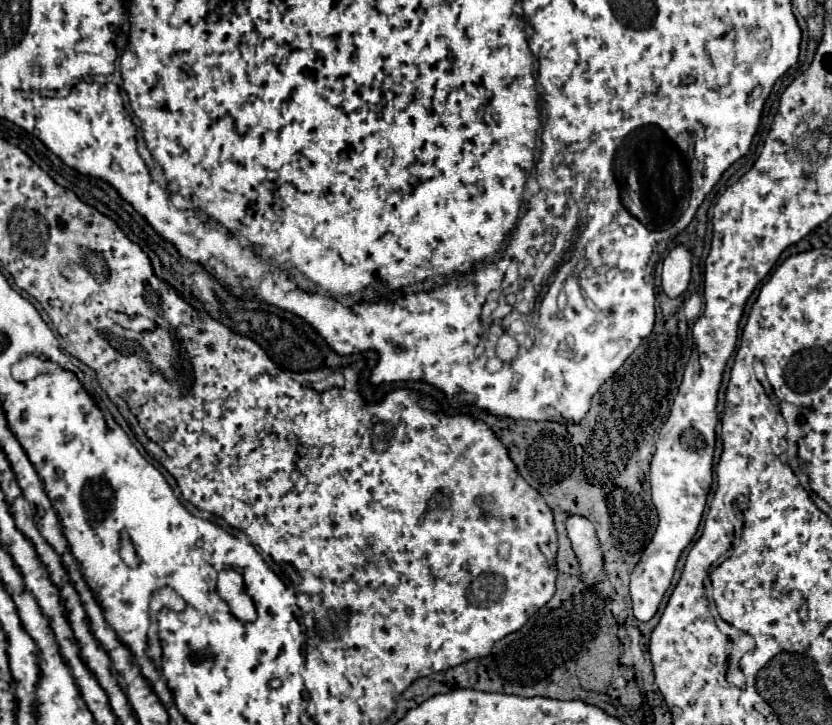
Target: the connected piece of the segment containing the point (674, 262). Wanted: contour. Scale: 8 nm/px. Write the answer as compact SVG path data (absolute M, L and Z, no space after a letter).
M676 246L664 260L662 290L668 298L678 298L690 284L692 256L684 246Z

